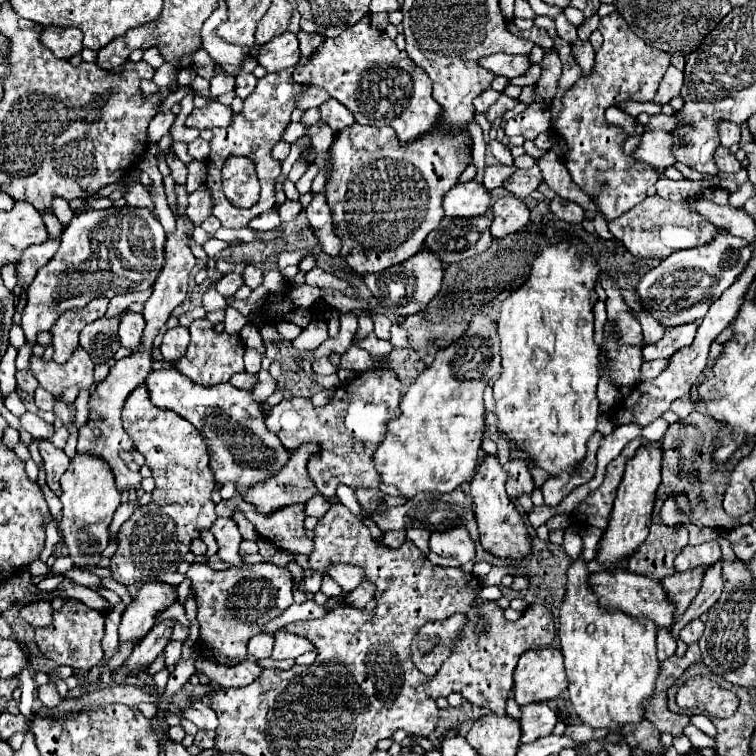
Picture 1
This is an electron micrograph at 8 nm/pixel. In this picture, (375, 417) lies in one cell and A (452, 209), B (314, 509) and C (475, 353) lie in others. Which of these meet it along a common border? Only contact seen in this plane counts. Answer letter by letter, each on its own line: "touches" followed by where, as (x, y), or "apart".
A: apart
B: touches (324, 498)
C: touches (382, 439)

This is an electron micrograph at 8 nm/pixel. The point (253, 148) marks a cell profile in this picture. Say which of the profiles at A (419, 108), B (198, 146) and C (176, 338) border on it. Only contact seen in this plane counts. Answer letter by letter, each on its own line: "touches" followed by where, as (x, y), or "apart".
A: touches (295, 80)
B: touches (209, 151)
C: apart

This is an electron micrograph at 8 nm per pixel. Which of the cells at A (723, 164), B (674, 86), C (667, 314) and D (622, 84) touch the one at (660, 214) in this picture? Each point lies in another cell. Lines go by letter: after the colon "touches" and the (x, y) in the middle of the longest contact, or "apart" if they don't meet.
A: apart
B: apart
C: touches (692, 247)
D: touches (626, 211)

